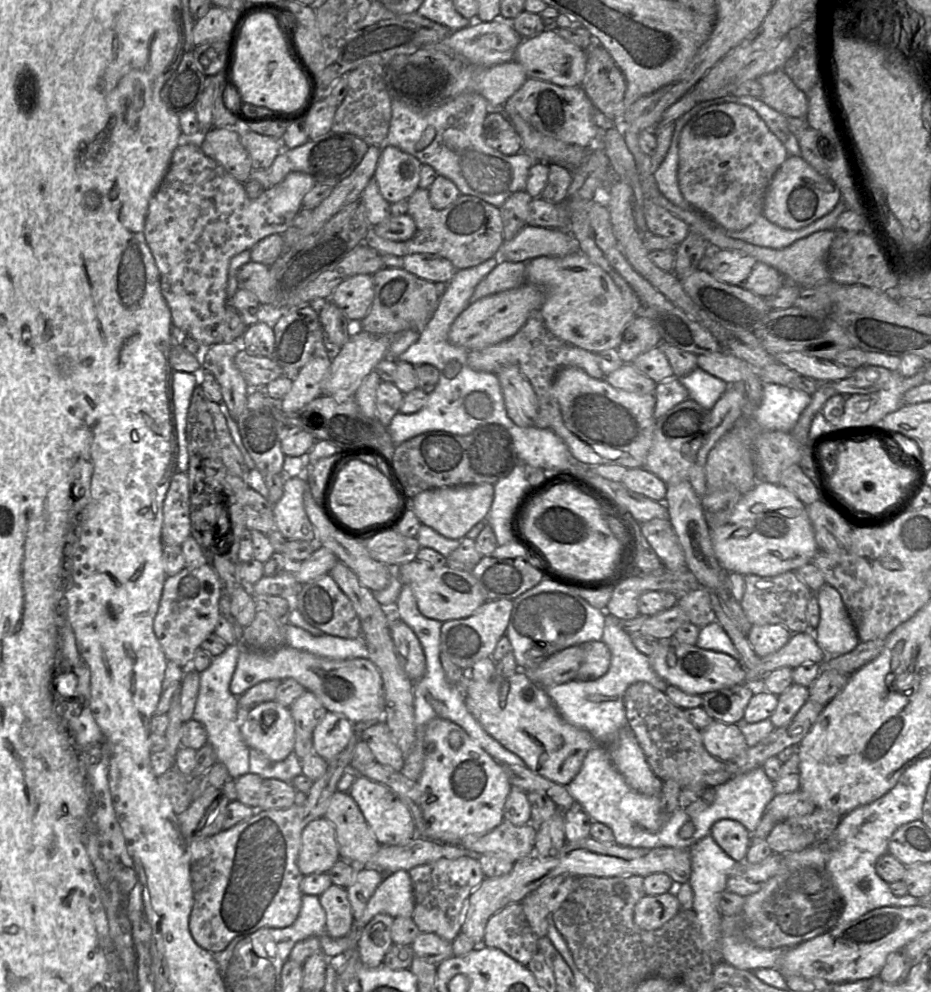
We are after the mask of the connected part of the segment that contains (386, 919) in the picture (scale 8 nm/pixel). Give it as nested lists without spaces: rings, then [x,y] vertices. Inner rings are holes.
[[[387,914],[373,917],[362,929],[357,942],[357,953],[361,962],[374,968],[382,964],[388,949],[393,944],[391,927],[394,918]]]

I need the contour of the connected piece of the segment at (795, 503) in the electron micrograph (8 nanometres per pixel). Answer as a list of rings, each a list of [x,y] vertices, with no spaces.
[[[757,482],[737,503],[729,521],[710,531],[717,561],[730,573],[774,577],[811,563],[819,551],[807,506],[780,484]]]

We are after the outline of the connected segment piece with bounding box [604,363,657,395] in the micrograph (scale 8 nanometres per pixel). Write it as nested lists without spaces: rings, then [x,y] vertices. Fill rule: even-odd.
[[[623,363],[621,367],[607,374],[604,379],[613,387],[637,394],[653,394],[657,383],[637,370],[633,363]]]

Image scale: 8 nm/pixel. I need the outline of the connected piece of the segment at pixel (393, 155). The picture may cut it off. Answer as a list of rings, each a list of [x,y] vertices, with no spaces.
[[[395,146],[382,148],[374,179],[390,203],[407,200],[419,188],[422,163]]]

